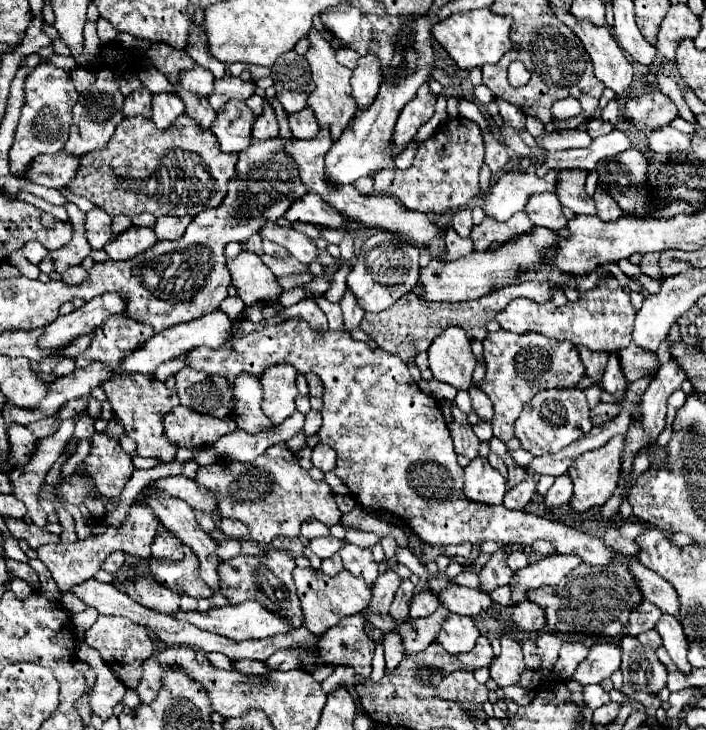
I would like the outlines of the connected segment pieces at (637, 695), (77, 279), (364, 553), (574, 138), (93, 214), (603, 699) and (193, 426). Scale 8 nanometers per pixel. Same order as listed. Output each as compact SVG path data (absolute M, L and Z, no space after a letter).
M623 636L623 692L641 702L647 714L661 708L657 692L667 684L667 668L657 660L649 646L643 646L635 636Z
M81 266L67 268L67 270L61 274L61 280L67 282L67 284L81 284L85 278L87 278L87 272L85 272Z
M345 542L343 548L339 550L339 556L343 558L343 564L351 574L363 578L369 586L373 586L373 582L379 576L379 564L373 560L369 548L361 548L357 544Z
M565 128L553 134L547 134L543 140L537 140L537 142L541 148L551 152L551 150L567 150L567 148L587 148L591 144L591 136L587 130Z
M93 208L91 212L87 212L85 232L87 232L87 240L89 240L91 248L101 250L113 238L111 216L101 208Z
M595 684L595 686L585 686L583 702L587 704L587 708L595 710L595 708L599 708L603 704L609 704L611 700L609 700L609 692L605 692L599 684Z
M175 406L165 416L165 436L177 448L201 448L217 442L221 436L233 432L237 428L231 416L213 418L193 412L187 406Z

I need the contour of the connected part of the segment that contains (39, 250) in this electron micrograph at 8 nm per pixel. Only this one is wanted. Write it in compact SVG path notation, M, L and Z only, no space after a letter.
M29 242L29 244L25 246L25 258L27 258L31 264L39 264L45 256L47 256L47 250L45 250L39 242Z

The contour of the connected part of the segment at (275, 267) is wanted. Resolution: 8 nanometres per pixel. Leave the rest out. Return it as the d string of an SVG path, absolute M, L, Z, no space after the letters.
M267 254L261 256L261 260L273 270L273 274L277 278L283 278L283 276L293 276L293 274L303 274L309 270L307 264L301 264L299 260L295 260L295 256L287 256L287 258L271 258Z

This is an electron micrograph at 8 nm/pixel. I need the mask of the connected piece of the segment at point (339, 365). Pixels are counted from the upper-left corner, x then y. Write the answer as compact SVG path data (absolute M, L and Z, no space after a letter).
M289 318L289 320L283 320L283 322L267 322L265 326L261 326L259 330L247 334L247 336L233 336L231 340L227 340L227 344L223 344L223 348L193 348L189 354L185 354L185 364L195 368L195 370L201 370L201 372L207 372L209 376L217 374L217 376L223 376L227 378L229 382L229 388L233 388L235 384L235 378L241 374L241 372L247 372L247 374L253 374L253 376L263 376L263 372L275 364L291 364L299 374L307 374L307 372L313 372L317 374L321 380L323 380L323 386L327 388L327 406L323 406L321 410L321 416L323 416L323 426L319 430L319 442L321 444L327 444L331 446L335 452L337 452L337 468L335 468L335 474L341 478L341 482L349 488L349 492L353 494L353 498L365 508L365 510L387 510L391 514L397 514L397 518L401 518L423 542L427 544L441 544L441 546L449 546L449 544L463 544L463 542L487 542L487 540L493 540L493 542L503 542L503 544L523 544L523 546L531 546L533 540L549 540L553 546L555 546L555 552L557 554L575 554L579 556L583 562L589 562L589 564L609 564L615 556L615 552L611 548L607 548L603 544L601 538L593 538L589 534L583 534L563 522L557 522L557 520L549 520L549 518L539 518L539 516L533 516L533 514L527 514L527 512L517 512L517 510L509 510L505 506L487 506L487 504L475 504L473 500L467 500L463 496L463 468L457 464L457 454L453 450L453 440L451 440L451 434L449 434L449 428L441 416L441 410L439 410L439 402L431 396L427 396L425 392L419 390L419 386L413 382L411 374L409 374L409 368L403 360L399 360L397 356L381 350L381 348L375 348L371 350L365 342L357 342L355 338L351 338L349 332L315 332L303 318Z

